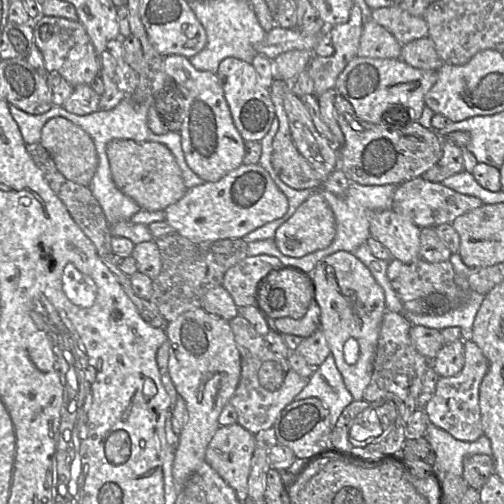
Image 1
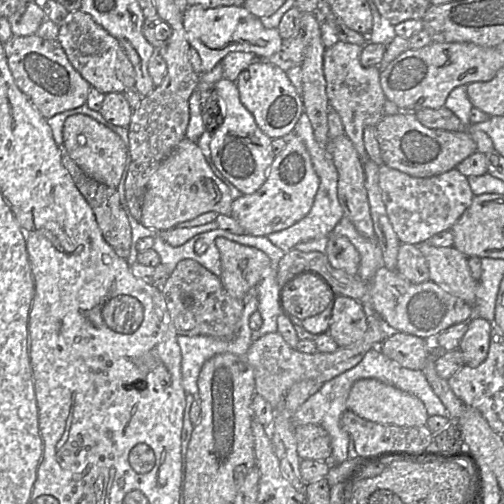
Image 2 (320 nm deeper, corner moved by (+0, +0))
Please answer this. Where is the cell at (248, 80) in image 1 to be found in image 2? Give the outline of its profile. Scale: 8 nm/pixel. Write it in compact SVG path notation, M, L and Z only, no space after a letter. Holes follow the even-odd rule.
M257 60L239 74L235 83L242 104L267 136L276 139L292 135L304 109L300 94L284 70L272 63Z

